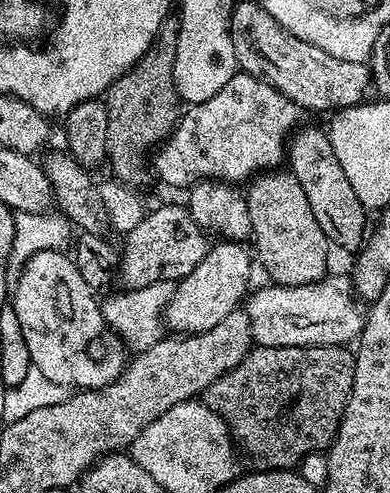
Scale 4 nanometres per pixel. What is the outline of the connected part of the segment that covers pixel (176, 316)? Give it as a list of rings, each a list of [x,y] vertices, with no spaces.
[[[219,241],[208,250],[207,255],[184,279],[175,283],[175,292],[163,310],[163,317],[172,332],[184,335],[196,335],[205,329],[213,329],[213,325],[225,321],[229,313],[233,313],[244,302],[248,294],[247,282],[251,279],[251,263],[253,255],[243,248],[239,241]]]

